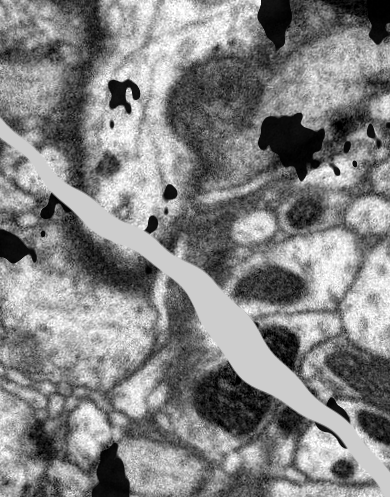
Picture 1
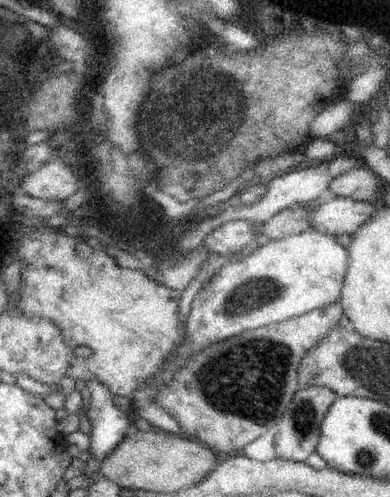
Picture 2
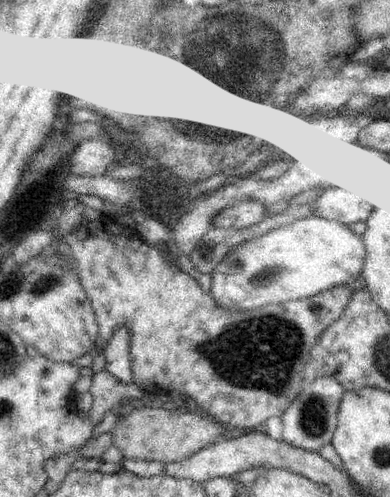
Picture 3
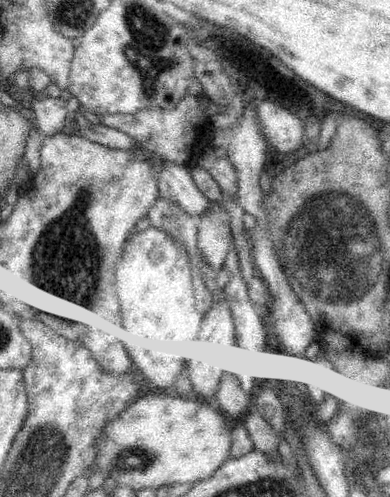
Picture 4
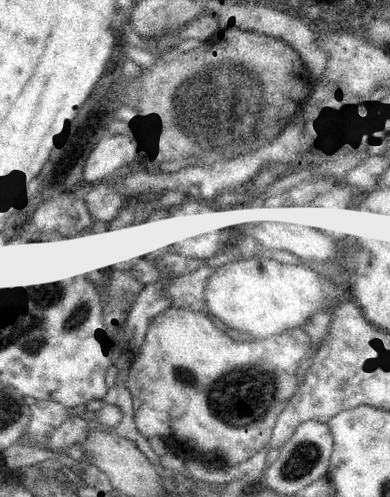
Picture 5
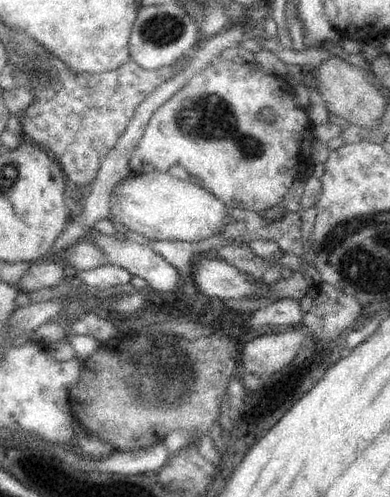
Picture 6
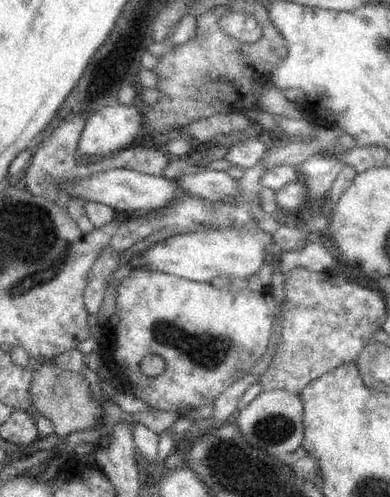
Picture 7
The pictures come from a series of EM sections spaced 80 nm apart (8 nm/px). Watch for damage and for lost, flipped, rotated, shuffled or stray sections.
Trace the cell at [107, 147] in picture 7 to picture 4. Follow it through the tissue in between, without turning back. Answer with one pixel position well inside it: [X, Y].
[285, 130]

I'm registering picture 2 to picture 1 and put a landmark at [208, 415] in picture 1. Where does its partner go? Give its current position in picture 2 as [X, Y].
[227, 402]

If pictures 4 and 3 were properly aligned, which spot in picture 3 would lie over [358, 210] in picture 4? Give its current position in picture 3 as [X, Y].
[199, 32]

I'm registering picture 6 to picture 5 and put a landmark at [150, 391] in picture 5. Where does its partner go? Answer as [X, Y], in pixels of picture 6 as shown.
[292, 141]

